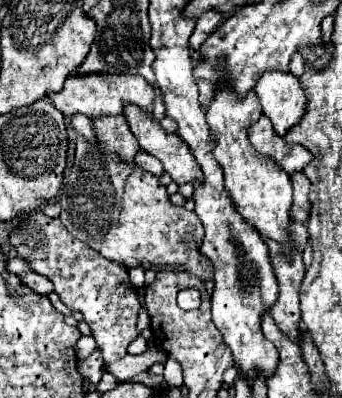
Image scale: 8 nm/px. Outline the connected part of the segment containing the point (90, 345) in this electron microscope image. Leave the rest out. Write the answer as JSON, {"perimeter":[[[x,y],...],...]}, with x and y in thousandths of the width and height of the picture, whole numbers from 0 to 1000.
{"perimeter":[[[237,847],[231,857],[225,857],[225,867],[219,867],[219,882],[225,882],[225,897],[243,907],[254,892],[266,892],[272,887],[272,877],[278,877],[284,867],[278,867],[278,852],[272,847]]]}

